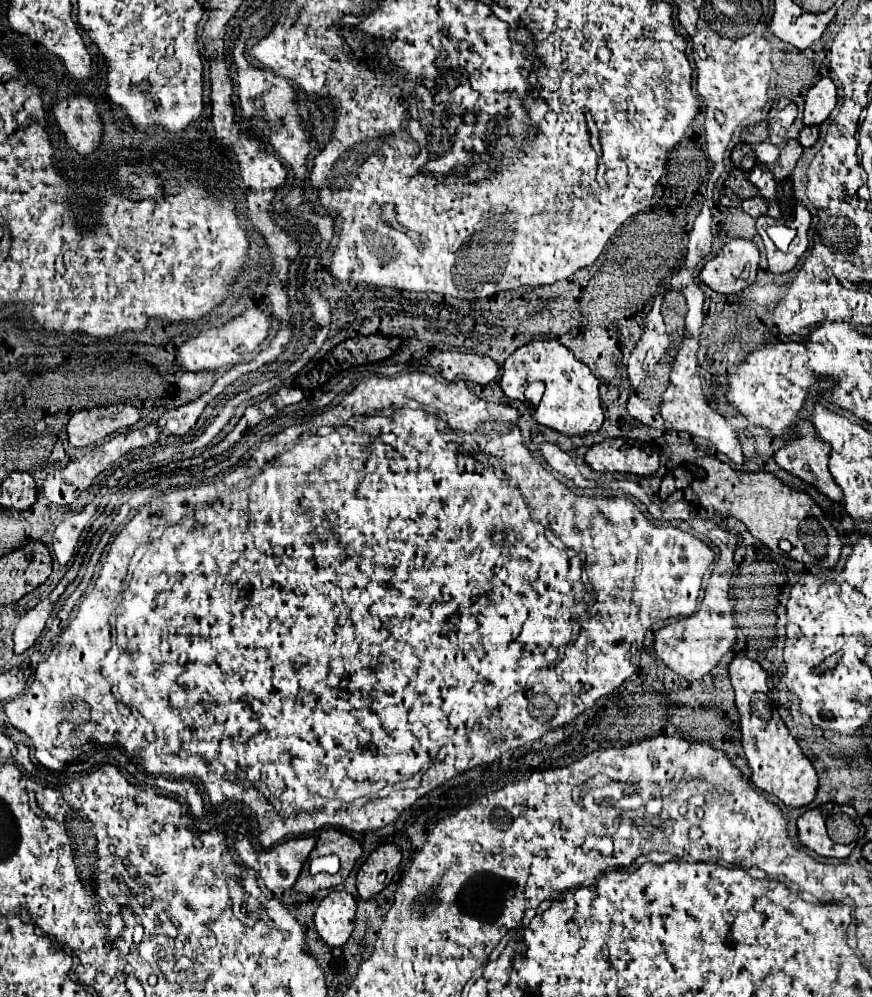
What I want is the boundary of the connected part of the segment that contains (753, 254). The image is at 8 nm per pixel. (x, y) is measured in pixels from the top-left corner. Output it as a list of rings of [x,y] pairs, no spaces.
[[[733,239],[715,259],[705,263],[699,279],[721,295],[733,295],[755,281],[757,265],[759,249],[747,239]]]

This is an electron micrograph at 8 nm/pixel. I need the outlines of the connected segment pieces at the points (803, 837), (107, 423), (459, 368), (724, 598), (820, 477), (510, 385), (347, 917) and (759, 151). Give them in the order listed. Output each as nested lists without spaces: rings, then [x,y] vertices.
[[[827,803],[823,807],[815,807],[815,809],[809,809],[805,811],[799,821],[797,821],[797,827],[799,827],[799,841],[803,845],[807,845],[811,851],[815,851],[817,855],[821,857],[837,857],[837,859],[845,859],[849,853],[851,853],[851,847],[849,845],[839,845],[839,843],[833,843],[827,835],[827,815],[831,811],[837,811],[841,813],[843,809],[835,803]]]
[[[123,403],[77,411],[67,423],[69,443],[73,447],[87,447],[119,429],[135,425],[139,419],[139,409]]]
[[[447,351],[447,353],[433,353],[441,355],[441,365],[439,373],[443,379],[469,379],[473,383],[479,383],[481,387],[489,385],[497,377],[497,363],[489,357],[479,357],[471,353],[457,353],[457,351]]]
[[[705,595],[695,615],[681,617],[655,633],[655,653],[675,673],[685,677],[687,681],[697,681],[707,675],[723,659],[725,653],[733,649],[735,641],[737,625],[729,595]]]
[[[801,421],[799,427],[797,427],[797,433],[799,437],[791,437],[787,441],[785,447],[781,447],[777,453],[775,453],[775,461],[781,469],[785,469],[787,473],[799,477],[801,481],[809,483],[811,487],[815,487],[821,495],[825,495],[829,501],[833,503],[843,503],[843,495],[841,495],[841,489],[835,485],[831,473],[829,473],[829,457],[831,457],[831,445],[825,443],[825,441],[819,441],[819,435],[813,427],[811,421]]]
[[[533,341],[533,343],[525,345],[525,347],[517,349],[517,351],[505,361],[505,365],[503,365],[503,375],[501,375],[499,385],[501,385],[503,393],[505,393],[509,399],[515,399],[515,391],[525,391],[525,387],[527,387],[529,383],[535,383],[535,381],[543,381],[543,383],[563,383],[563,393],[565,393],[565,395],[571,393],[571,407],[577,405],[575,397],[579,397],[579,419],[571,419],[571,425],[553,425],[553,423],[547,423],[547,425],[551,425],[555,431],[559,431],[561,435],[567,435],[567,437],[599,431],[599,427],[601,427],[601,423],[603,423],[603,411],[601,411],[601,399],[599,399],[599,381],[597,381],[597,377],[589,371],[587,365],[583,365],[581,361],[577,361],[577,359],[573,357],[573,353],[571,353],[567,347],[563,347],[563,345],[557,343],[557,341]]]
[[[331,891],[315,911],[315,927],[329,947],[343,945],[351,931],[357,899],[347,891]]]
[[[763,141],[763,143],[759,143],[759,145],[755,147],[755,155],[757,155],[757,159],[759,159],[761,163],[771,165],[771,163],[775,163],[777,157],[779,157],[779,147],[771,145],[769,141]]]

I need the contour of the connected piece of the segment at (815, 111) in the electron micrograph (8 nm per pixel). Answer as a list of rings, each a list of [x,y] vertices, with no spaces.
[[[829,77],[817,81],[807,93],[805,115],[803,115],[805,125],[807,127],[821,125],[829,117],[829,113],[835,109],[835,105],[837,105],[837,89],[833,81]]]

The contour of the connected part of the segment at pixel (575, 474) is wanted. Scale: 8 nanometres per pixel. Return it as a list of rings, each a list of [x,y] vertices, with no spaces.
[[[541,443],[539,451],[545,457],[545,461],[553,467],[553,471],[557,471],[557,473],[565,475],[567,479],[571,479],[575,483],[575,487],[595,487],[595,481],[581,479],[581,473],[575,467],[575,461],[565,451],[561,451],[555,443]]]

